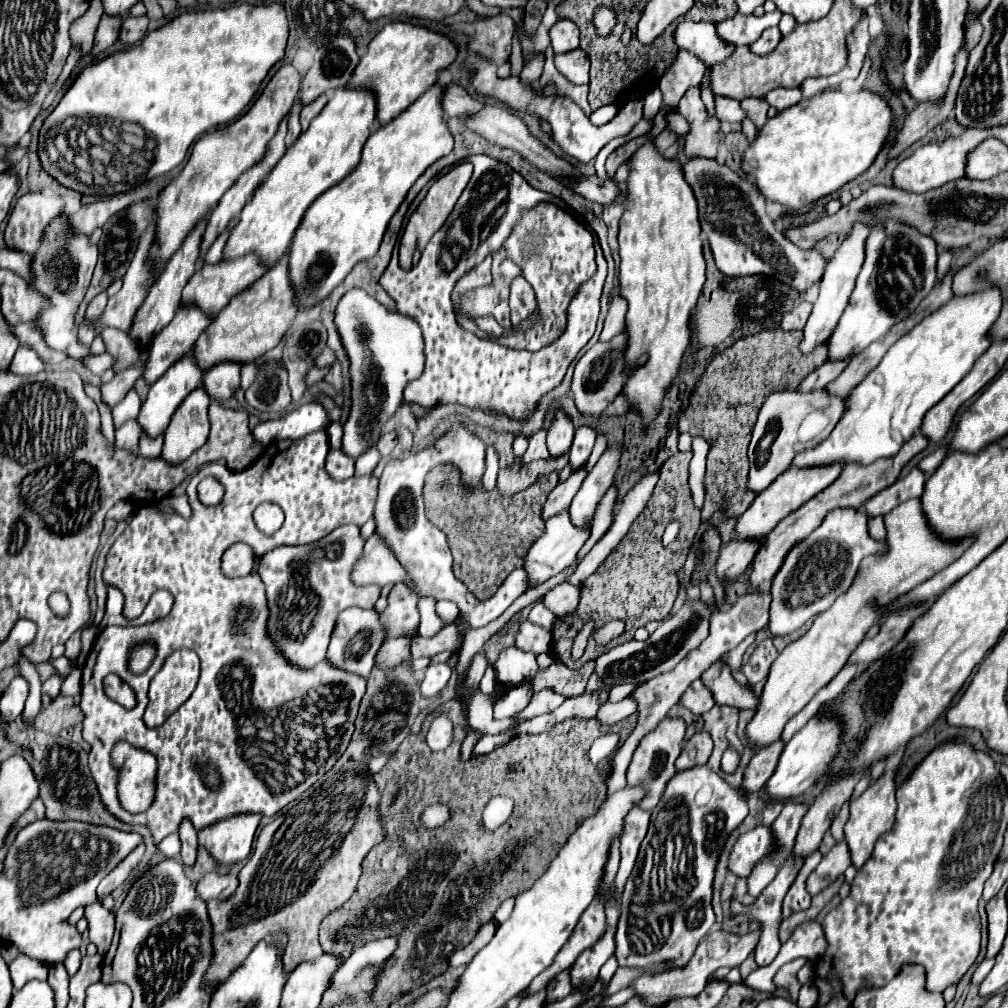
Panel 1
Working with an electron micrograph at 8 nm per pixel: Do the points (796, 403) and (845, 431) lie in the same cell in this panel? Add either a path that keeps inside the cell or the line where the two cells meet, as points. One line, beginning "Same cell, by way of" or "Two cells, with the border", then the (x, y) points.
Two cells, with the border (791, 467), (794, 458), (801, 451), (816, 448), (832, 433), (838, 420), (844, 415), (845, 399)

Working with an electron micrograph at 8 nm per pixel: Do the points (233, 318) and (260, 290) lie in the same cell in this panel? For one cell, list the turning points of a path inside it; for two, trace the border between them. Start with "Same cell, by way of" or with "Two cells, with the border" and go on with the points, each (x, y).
Same cell, by way of (250, 311)

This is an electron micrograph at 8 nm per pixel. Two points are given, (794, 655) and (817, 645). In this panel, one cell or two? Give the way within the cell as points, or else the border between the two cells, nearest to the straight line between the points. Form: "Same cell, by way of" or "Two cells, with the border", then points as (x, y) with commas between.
Same cell, by way of (806, 650)

